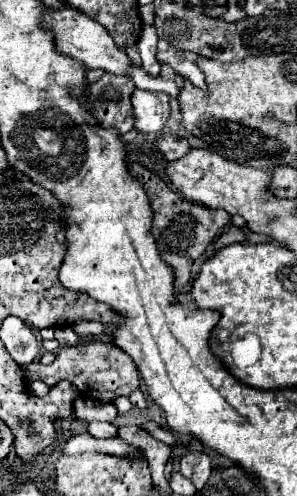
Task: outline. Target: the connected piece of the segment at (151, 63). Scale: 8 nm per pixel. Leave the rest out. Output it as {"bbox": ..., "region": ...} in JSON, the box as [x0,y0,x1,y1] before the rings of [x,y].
{"bbox":[138,26,161,76],"region":[[[144,26],[142,38],[138,42],[138,52],[142,67],[153,76],[158,76],[161,71],[160,62],[156,60],[156,42],[158,42],[158,36],[156,36],[154,26]]]}

